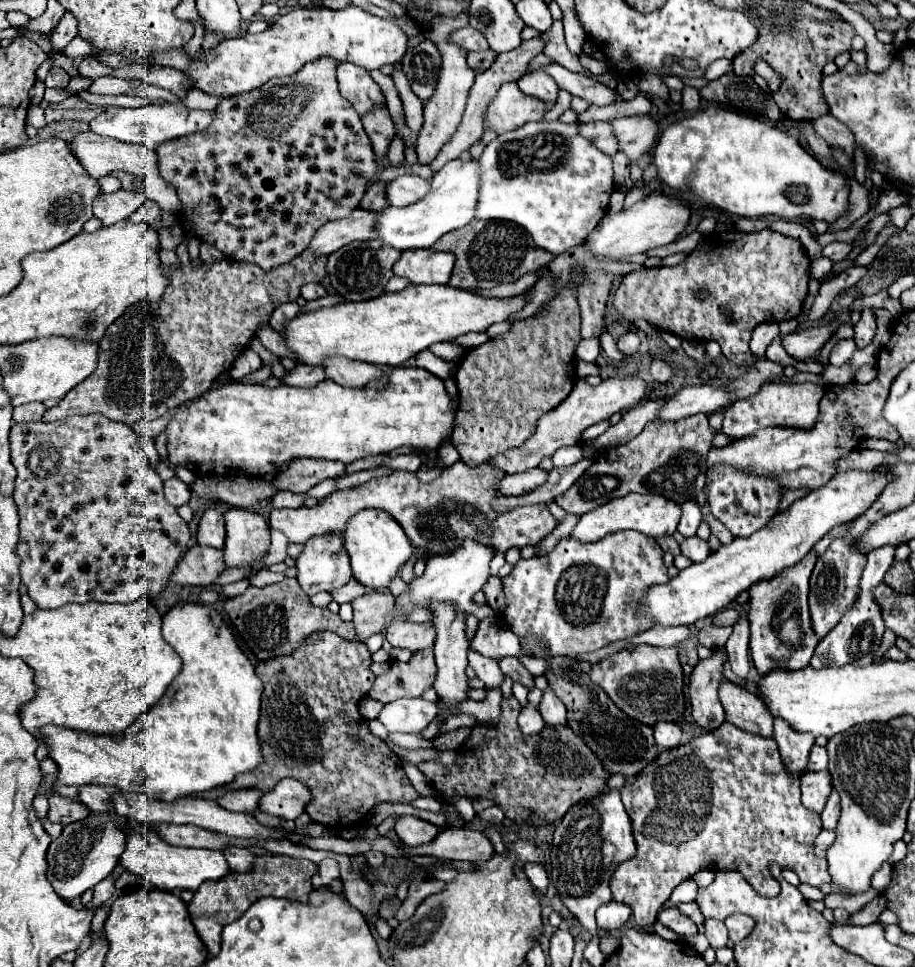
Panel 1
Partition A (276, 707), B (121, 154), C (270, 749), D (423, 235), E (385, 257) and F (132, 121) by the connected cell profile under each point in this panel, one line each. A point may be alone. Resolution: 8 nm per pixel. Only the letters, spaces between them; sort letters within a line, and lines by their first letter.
A C
B
D
E
F

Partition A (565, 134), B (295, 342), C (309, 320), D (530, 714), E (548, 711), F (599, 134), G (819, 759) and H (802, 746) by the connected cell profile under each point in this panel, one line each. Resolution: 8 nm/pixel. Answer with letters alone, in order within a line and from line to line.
A
B C
D
E
F
G
H

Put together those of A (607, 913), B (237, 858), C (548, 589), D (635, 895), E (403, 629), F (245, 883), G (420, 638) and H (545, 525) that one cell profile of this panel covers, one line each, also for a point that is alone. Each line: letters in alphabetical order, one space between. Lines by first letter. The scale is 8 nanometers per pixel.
A
B
C
D
E G
F
H

